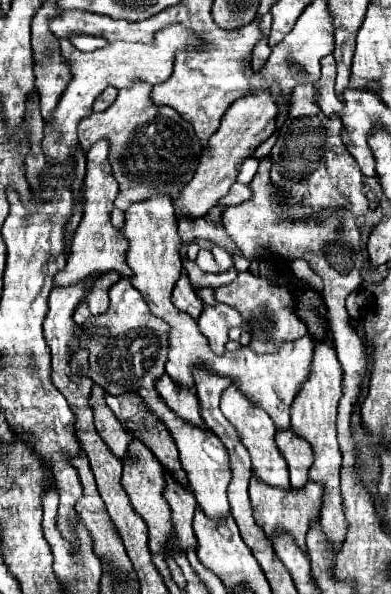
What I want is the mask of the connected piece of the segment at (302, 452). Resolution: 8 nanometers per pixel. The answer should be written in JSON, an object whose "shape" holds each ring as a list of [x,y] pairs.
{"shape":[[[290,429],[276,433],[276,445],[288,463],[290,485],[294,489],[302,489],[308,483],[310,461],[314,461],[310,447],[300,437],[294,437],[294,431],[290,431]]]}

